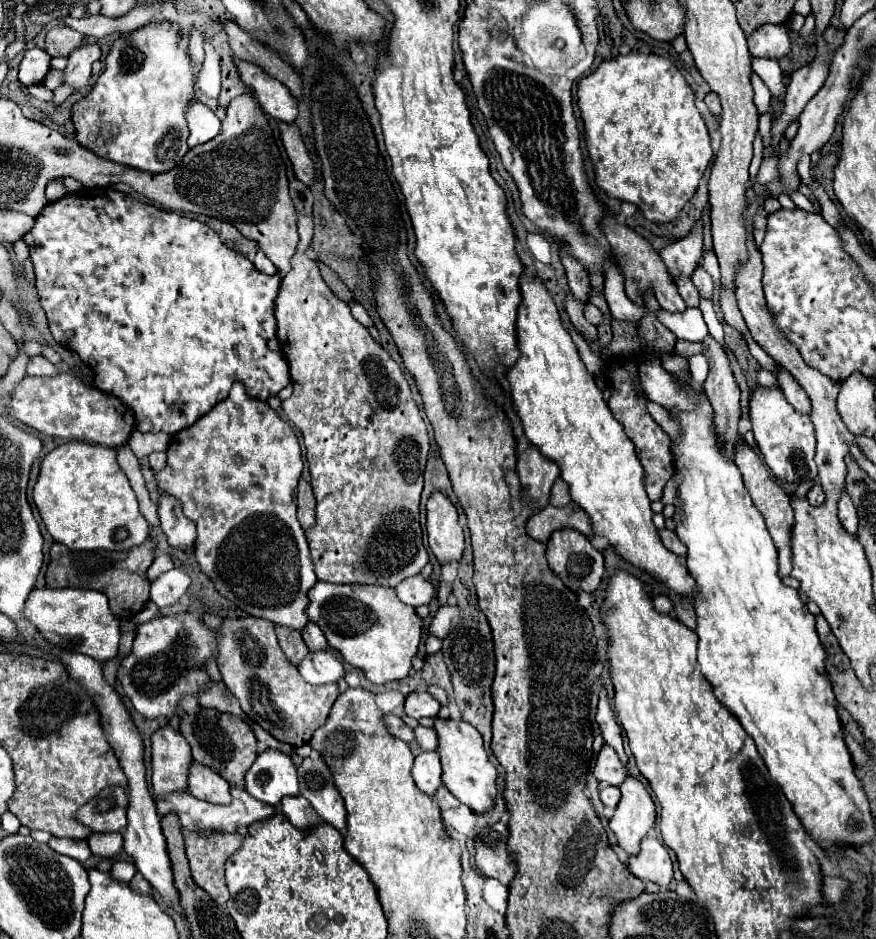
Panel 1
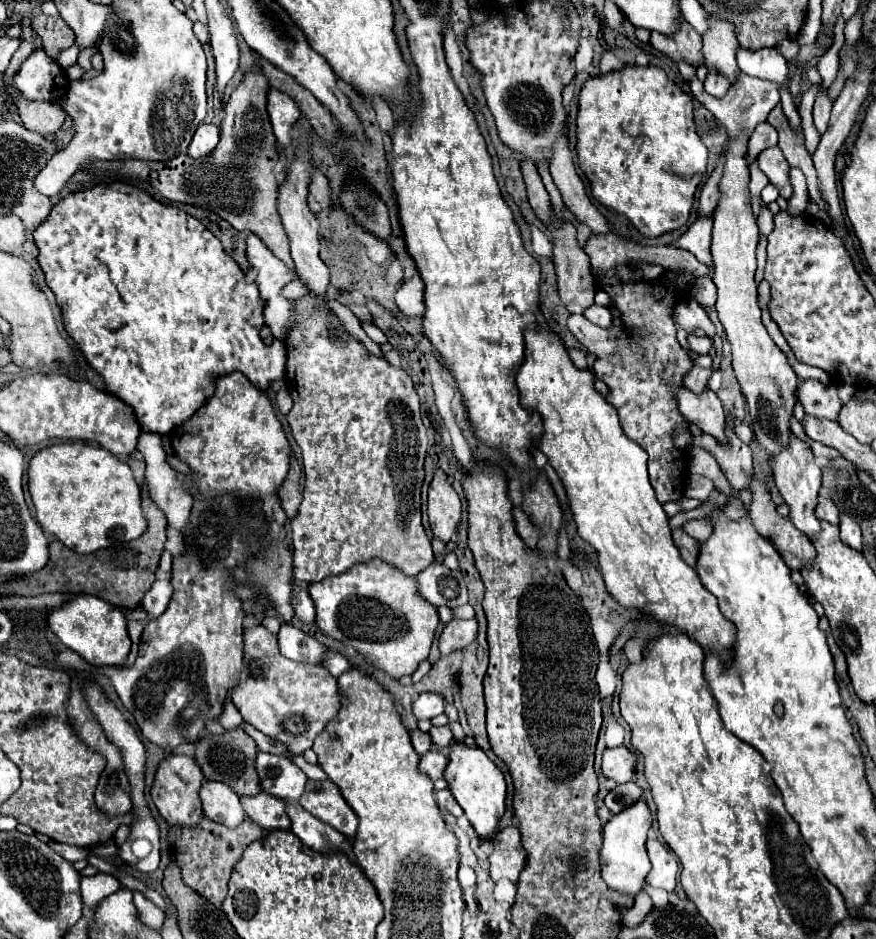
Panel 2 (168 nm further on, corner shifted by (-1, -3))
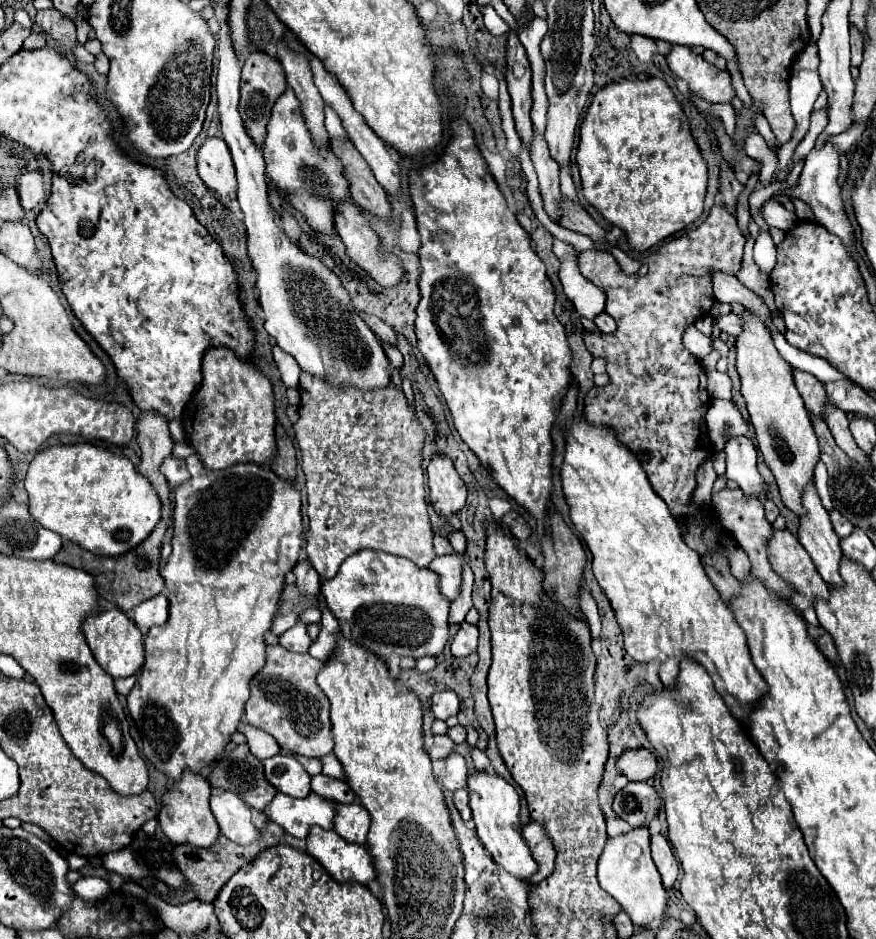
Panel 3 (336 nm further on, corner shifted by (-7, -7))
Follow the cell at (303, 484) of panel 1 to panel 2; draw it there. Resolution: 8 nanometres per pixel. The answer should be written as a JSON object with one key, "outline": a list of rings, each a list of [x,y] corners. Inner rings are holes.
{"outline":[[[292,457],[292,465],[290,465],[290,473],[284,479],[278,495],[282,499],[282,507],[288,515],[288,519],[294,519],[298,513],[298,507],[302,503],[302,487],[300,487],[300,465],[298,461]]]}

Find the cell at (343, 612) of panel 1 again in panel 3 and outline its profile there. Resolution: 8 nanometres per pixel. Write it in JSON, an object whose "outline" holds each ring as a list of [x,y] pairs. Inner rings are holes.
{"outline":[[[380,551],[350,555],[334,579],[322,581],[326,605],[338,621],[346,621],[352,639],[366,651],[388,659],[390,655],[414,657],[440,655],[448,643],[450,601],[440,595],[436,573],[416,563]]]}

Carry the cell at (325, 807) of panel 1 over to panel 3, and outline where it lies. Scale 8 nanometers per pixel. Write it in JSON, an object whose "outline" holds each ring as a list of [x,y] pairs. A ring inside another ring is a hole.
{"outline":[[[336,805],[334,829],[350,843],[366,845],[366,835],[370,829],[370,813],[362,805]]]}

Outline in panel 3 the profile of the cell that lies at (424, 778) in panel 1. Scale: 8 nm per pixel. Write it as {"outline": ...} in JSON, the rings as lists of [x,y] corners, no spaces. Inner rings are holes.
{"outline":[[[452,753],[446,757],[446,769],[442,775],[442,783],[448,791],[456,791],[466,787],[466,777],[468,777],[468,767],[466,759],[458,753]]]}

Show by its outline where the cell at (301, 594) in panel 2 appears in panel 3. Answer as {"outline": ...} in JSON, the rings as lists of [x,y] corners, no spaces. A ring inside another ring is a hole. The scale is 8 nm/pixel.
{"outline":[[[298,561],[298,565],[294,567],[294,575],[296,575],[296,585],[302,589],[304,595],[312,595],[316,597],[320,591],[320,577],[316,575],[316,569],[306,561]]]}

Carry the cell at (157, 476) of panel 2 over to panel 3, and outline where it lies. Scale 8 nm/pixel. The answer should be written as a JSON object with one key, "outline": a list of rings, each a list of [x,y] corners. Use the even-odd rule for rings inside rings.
{"outline":[[[168,455],[168,459],[164,459],[164,463],[162,463],[162,473],[166,475],[166,479],[168,479],[168,483],[170,483],[172,489],[176,487],[176,483],[180,485],[180,483],[184,483],[186,479],[190,479],[190,475],[188,475],[188,471],[186,471],[186,461],[184,461],[184,459],[178,459],[178,457],[174,457],[174,455]]]}

